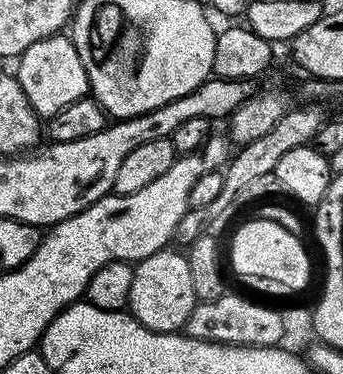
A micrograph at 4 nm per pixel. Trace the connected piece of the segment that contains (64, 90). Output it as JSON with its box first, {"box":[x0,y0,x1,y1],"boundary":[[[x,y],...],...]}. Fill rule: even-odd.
{"box":[16,35,90,117],"boundary":[[[69,35],[44,37],[28,46],[21,56],[17,57],[16,64],[20,86],[39,117],[55,116],[57,112],[64,110],[64,106],[72,106],[72,102],[87,99],[90,92],[89,76]]]}

